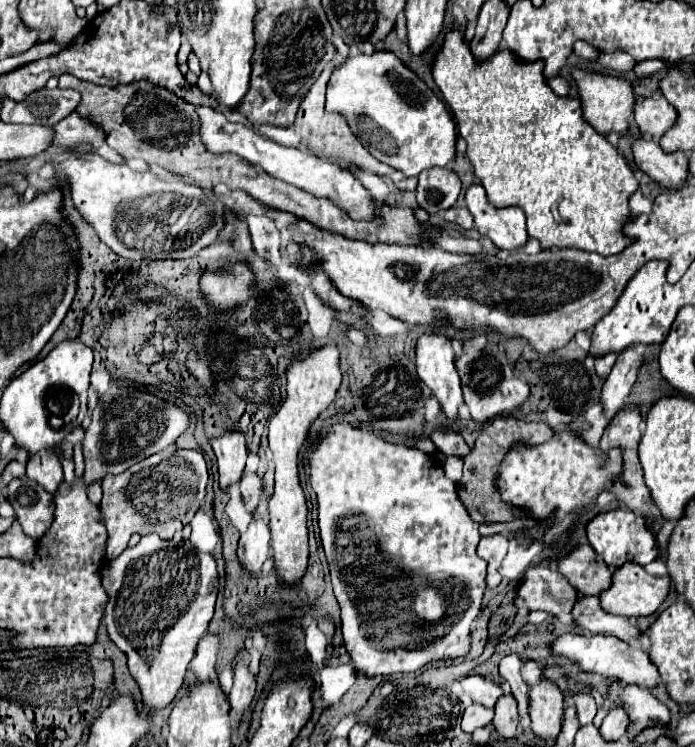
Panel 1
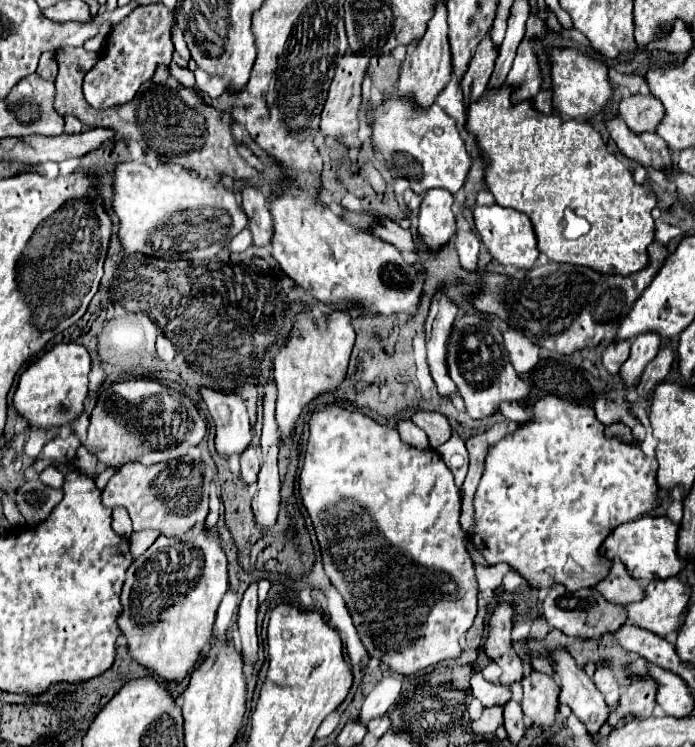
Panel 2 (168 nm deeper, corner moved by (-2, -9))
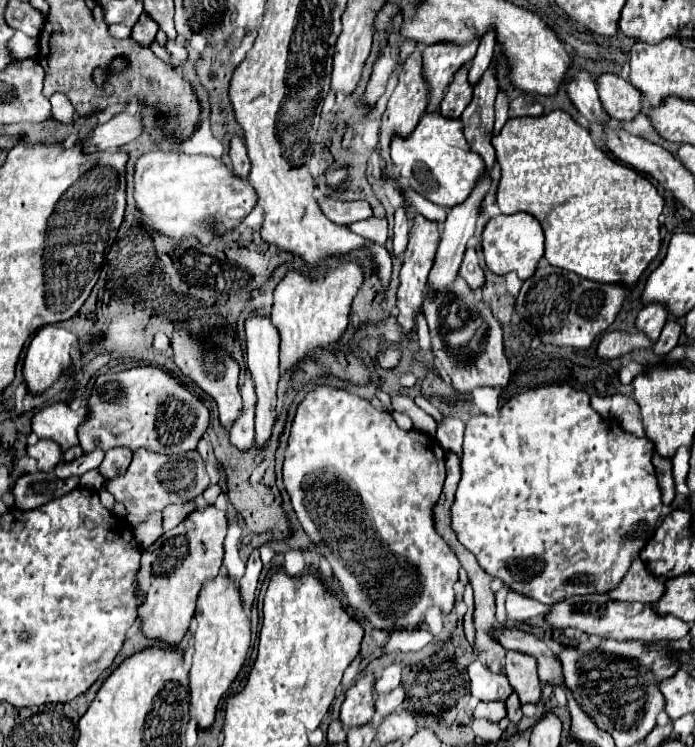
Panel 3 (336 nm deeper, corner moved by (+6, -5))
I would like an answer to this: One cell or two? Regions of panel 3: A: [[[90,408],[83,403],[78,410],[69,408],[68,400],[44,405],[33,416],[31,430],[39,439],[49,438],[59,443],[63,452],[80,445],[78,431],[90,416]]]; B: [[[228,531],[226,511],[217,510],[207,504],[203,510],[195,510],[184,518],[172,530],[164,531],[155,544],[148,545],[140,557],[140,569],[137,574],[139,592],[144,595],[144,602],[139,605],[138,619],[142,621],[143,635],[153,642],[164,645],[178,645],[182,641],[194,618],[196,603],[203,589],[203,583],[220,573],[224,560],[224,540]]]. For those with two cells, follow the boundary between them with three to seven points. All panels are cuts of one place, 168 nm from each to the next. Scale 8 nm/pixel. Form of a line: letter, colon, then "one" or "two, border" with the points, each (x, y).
A: one
B: one

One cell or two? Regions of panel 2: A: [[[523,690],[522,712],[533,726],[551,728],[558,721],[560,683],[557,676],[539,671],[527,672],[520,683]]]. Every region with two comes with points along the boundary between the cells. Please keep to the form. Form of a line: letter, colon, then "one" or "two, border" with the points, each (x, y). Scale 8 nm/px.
A: one

